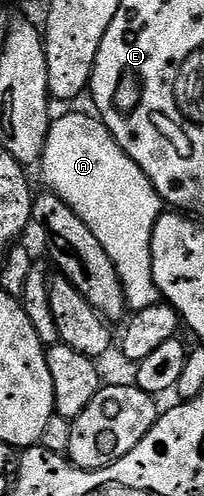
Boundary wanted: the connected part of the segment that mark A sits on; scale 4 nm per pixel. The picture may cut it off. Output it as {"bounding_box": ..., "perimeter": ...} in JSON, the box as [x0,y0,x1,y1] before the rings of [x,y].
{"bounding_box":[39,112,163,312],"perimeter":[[[69,112],[52,121],[49,133],[45,139],[45,149],[39,161],[41,176],[45,179],[44,187],[54,192],[99,238],[99,246],[107,250],[107,258],[115,266],[121,279],[126,305],[133,312],[147,310],[147,306],[162,303],[161,291],[155,286],[155,278],[151,270],[151,234],[155,222],[163,211],[163,201],[160,194],[153,189],[153,183],[143,174],[143,170],[122,150],[119,142],[109,132],[109,127],[96,115],[88,116],[85,112]]]}

